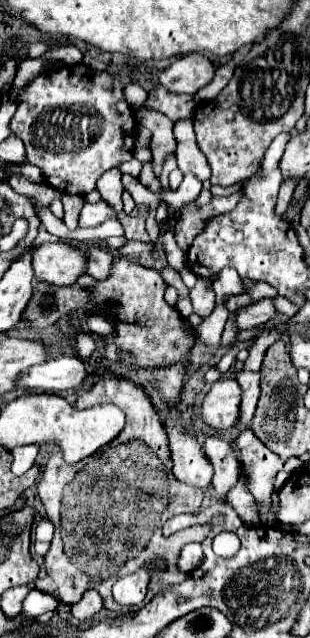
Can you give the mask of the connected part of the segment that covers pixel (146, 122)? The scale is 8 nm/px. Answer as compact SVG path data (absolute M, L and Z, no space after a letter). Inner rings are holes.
M140 111L140 123L152 131L153 171L158 180L166 159L176 155L176 137L172 133L172 121L158 111Z

